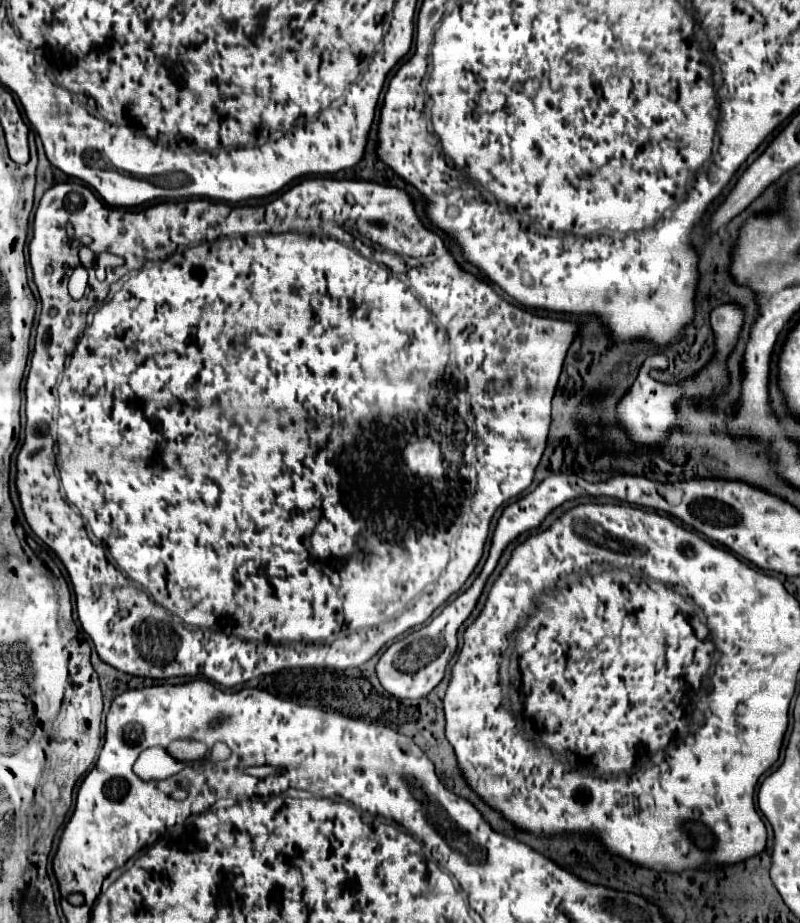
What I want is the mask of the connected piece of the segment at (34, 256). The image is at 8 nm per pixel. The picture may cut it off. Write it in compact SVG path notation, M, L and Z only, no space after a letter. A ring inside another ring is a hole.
M306 178L298 184L294 184L292 188L288 188L286 192L282 192L272 202L262 204L262 206L234 206L234 204L212 202L212 200L180 200L180 202L152 204L144 210L112 208L112 206L104 204L96 194L92 194L92 190L84 184L76 184L76 182L54 184L50 190L44 192L44 196L38 204L38 210L36 210L34 238L30 242L30 266L32 266L34 282L36 282L40 298L42 298L42 312L40 312L40 324L38 324L38 332L36 332L32 366L30 366L28 380L26 380L26 432L24 432L26 436L24 436L22 450L18 454L16 486L18 486L18 492L20 492L22 510L24 510L26 522L34 530L34 534L38 538L42 538L58 554L58 558L66 566L66 570L72 578L72 584L74 584L76 608L78 608L78 618L80 618L82 630L92 638L98 656L106 664L114 666L120 672L126 672L126 674L132 674L132 676L142 676L142 678L156 678L156 680L172 678L172 676L206 676L212 682L218 682L226 688L232 688L232 686L244 684L252 678L284 669L334 668L334 670L345 670L347 668L358 668L364 662L368 662L386 642L398 638L408 628L426 622L432 616L432 612L440 604L444 604L444 598L432 598L432 594L452 596L454 592L458 592L462 588L462 584L468 580L468 576L472 574L478 560L482 558L482 548L484 548L484 542L486 542L486 536L488 536L488 530L490 530L490 520L492 520L496 508L500 508L510 498L522 494L532 484L534 470L540 464L540 458L542 458L544 448L546 448L548 428L550 428L550 402L552 402L554 392L556 392L556 384L558 384L558 378L560 378L560 372L562 372L562 362L564 362L566 350L568 350L568 346L570 346L570 342L576 334L576 324L530 314L528 310L518 308L518 306L502 300L486 282L480 282L472 274L464 272L454 262L452 254L446 250L442 236L428 230L422 224L422 220L416 216L412 200L404 190L394 188L394 186L374 184L374 182L362 182L362 180L358 182L358 180L334 180L334 178ZM82 234L88 234L90 238L102 236L100 250L114 250L118 256L120 254L124 256L128 252L140 252L140 260L148 262L136 276L132 276L122 286L122 290L118 294L114 294L114 298L106 306L96 310L94 322L90 326L86 324L86 308L68 294L68 282L64 278L64 272L68 268L66 262L78 260L78 246L74 244L74 240L80 238ZM368 244L374 252L370 258L360 252L360 248L368 246ZM152 344L160 344L160 358L158 358L158 352L152 352L152 348L150 348ZM312 384L316 384L314 388L326 400L324 402L314 400L312 404L316 406L318 412L310 414L310 408L308 408L310 402L306 402L306 398L310 394ZM274 388L280 388L282 394L290 392L294 396L294 400L302 400L302 410L304 408L308 408L308 410L302 412L302 414L292 414L288 410L280 412L278 408L266 408L264 404L256 406L258 400L272 400ZM332 402L338 404L338 408L330 410ZM468 446L474 446L474 452L476 452L476 474L472 474L472 466L468 466ZM468 498L472 498L472 512L470 512L468 518L464 518L464 514L468 514ZM88 528L90 528L94 538L88 534Z

